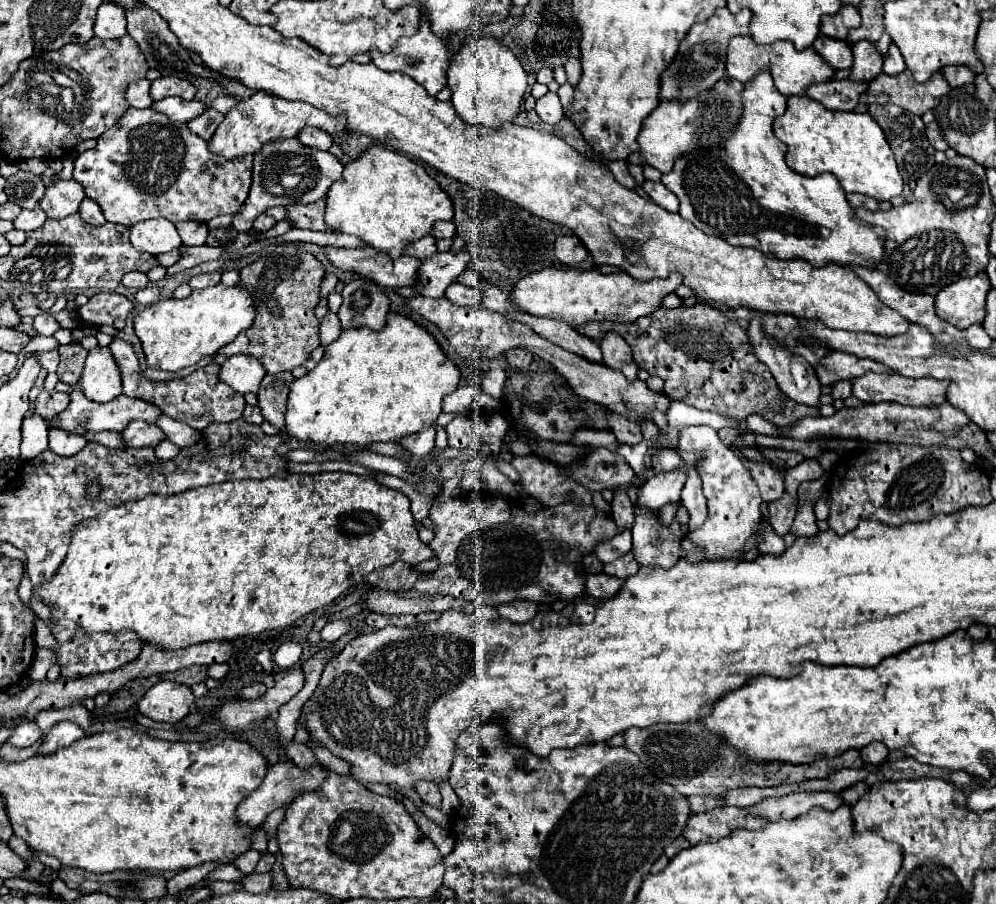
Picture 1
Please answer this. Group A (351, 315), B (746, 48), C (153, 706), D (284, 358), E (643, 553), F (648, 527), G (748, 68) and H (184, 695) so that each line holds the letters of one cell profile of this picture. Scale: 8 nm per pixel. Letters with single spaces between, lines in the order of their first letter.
A
B G
C H
D
E F

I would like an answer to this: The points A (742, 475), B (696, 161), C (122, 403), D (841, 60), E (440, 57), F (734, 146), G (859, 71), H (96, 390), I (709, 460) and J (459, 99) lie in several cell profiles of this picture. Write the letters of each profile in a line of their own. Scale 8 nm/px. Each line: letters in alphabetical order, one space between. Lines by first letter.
A I
B F
C
D
E
G
H
J

